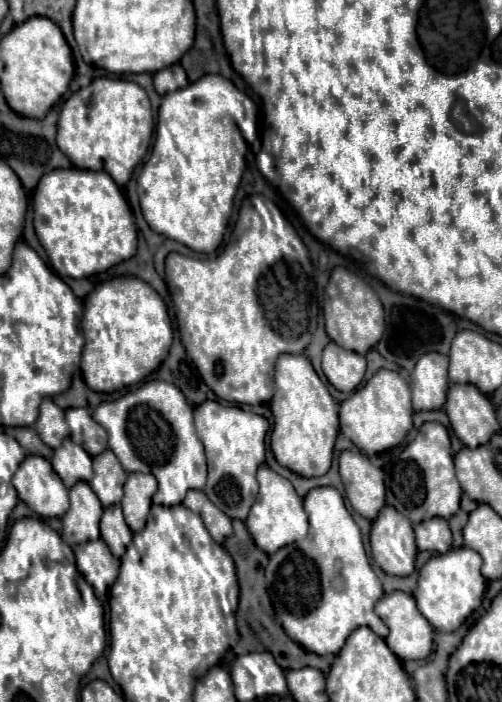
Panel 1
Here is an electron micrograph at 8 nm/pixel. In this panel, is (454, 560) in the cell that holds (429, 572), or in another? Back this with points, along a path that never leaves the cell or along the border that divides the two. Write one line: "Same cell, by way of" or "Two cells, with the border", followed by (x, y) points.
Same cell, by way of (446, 566)

